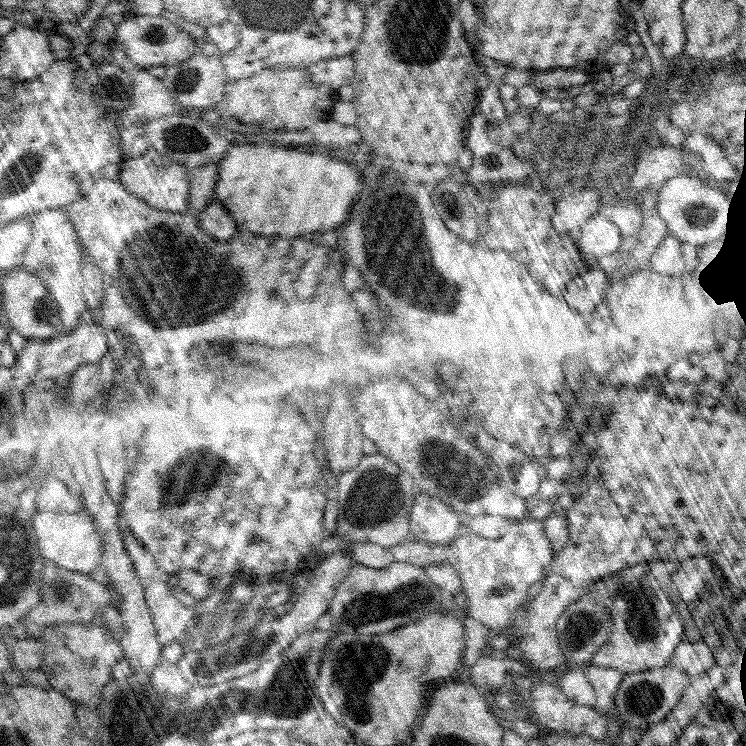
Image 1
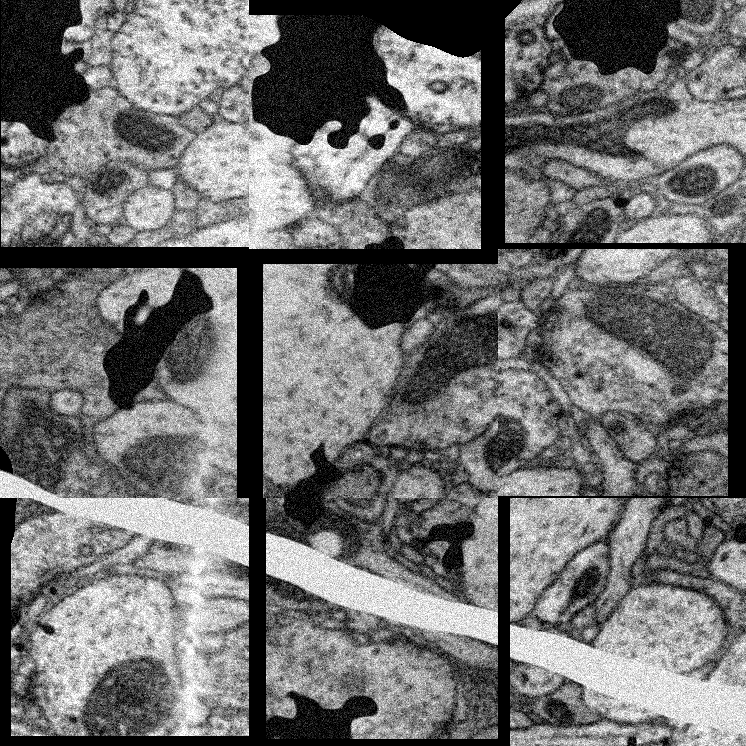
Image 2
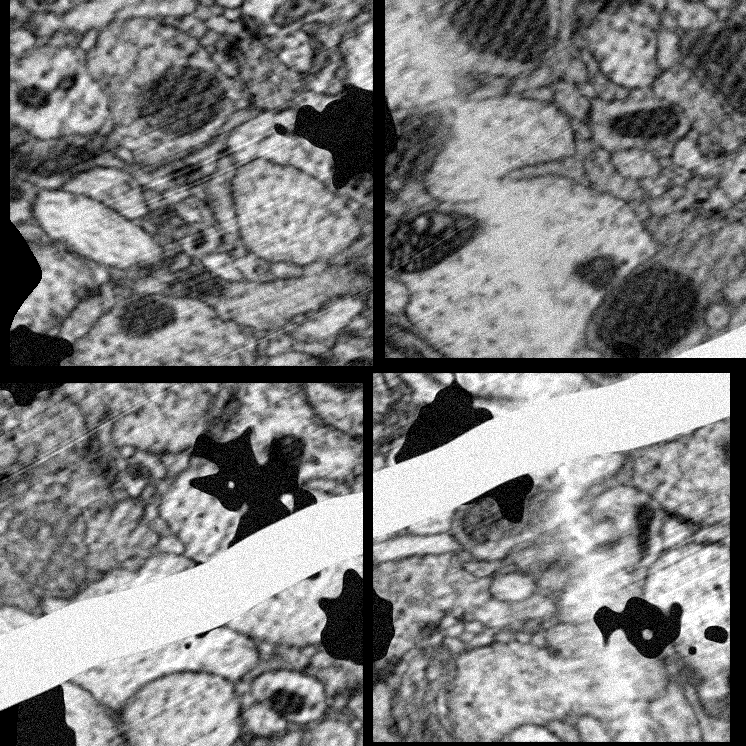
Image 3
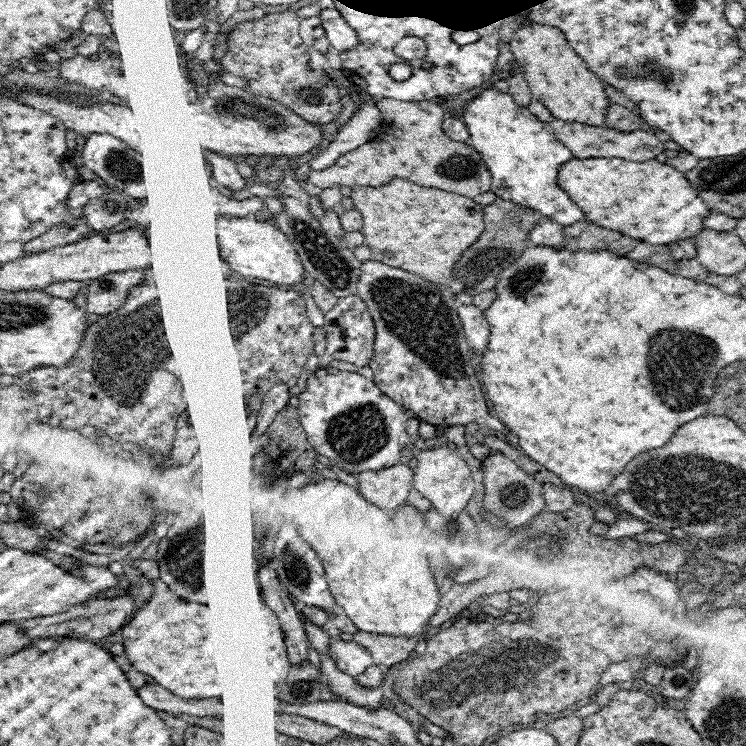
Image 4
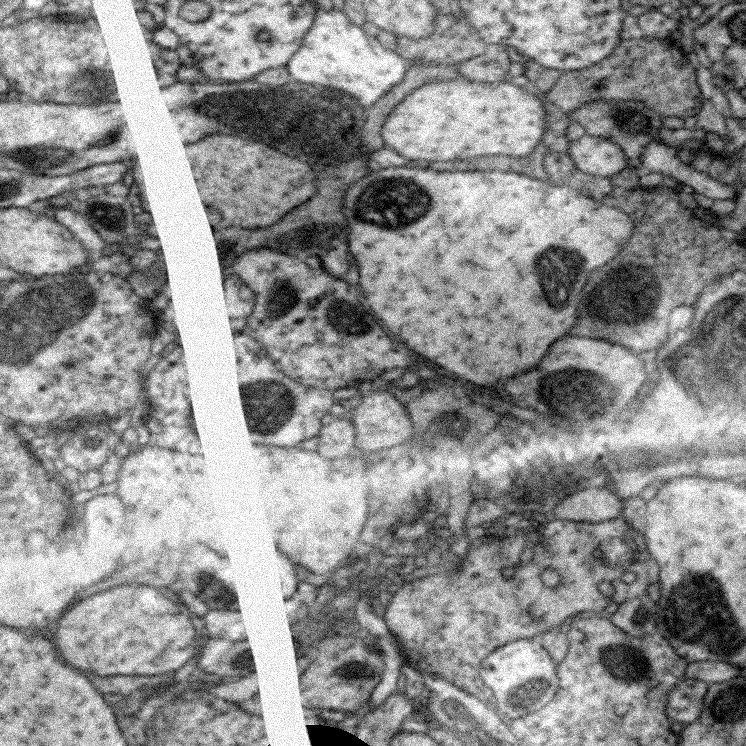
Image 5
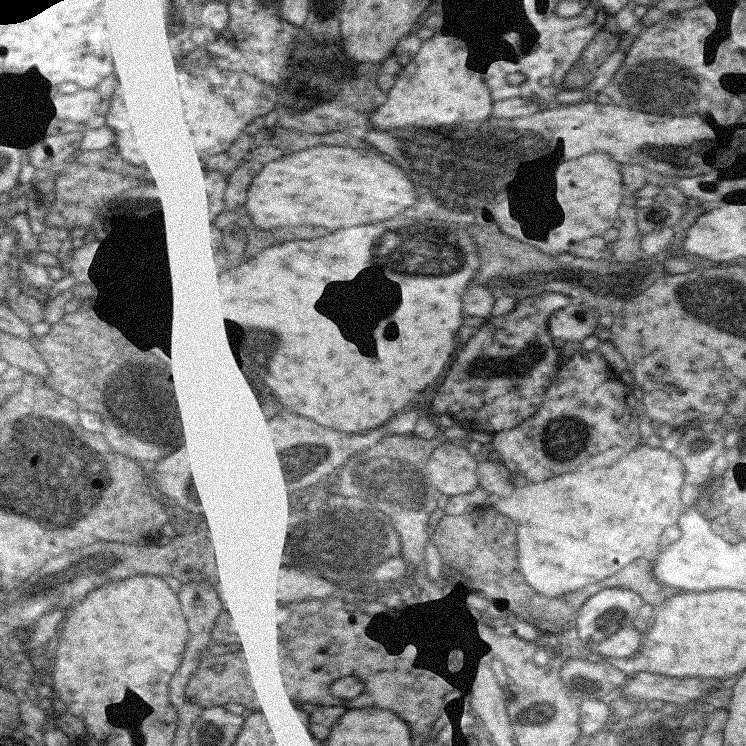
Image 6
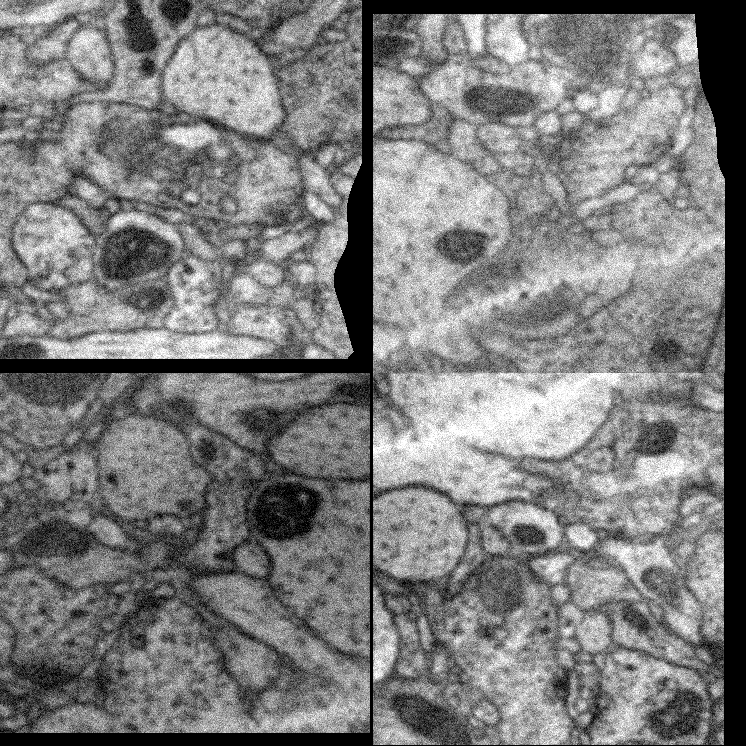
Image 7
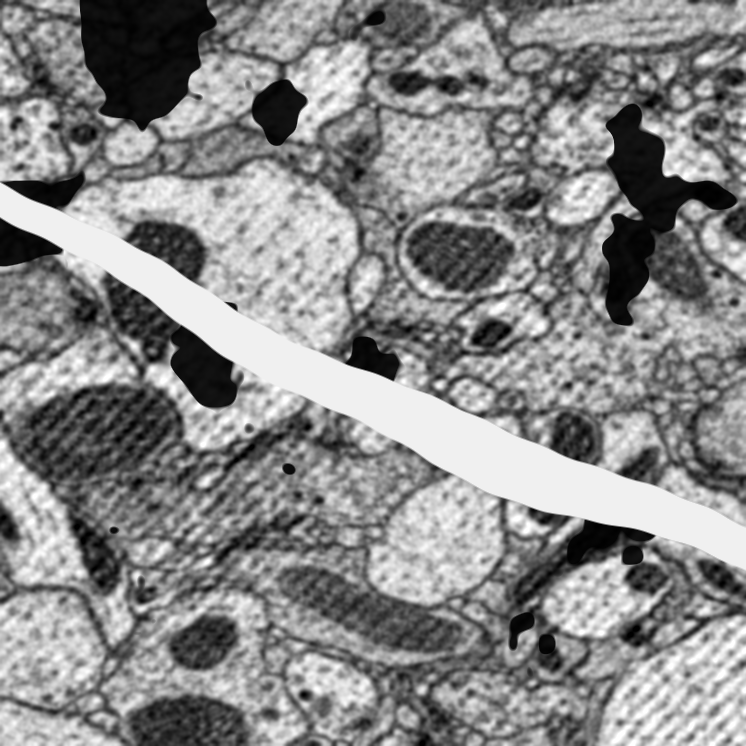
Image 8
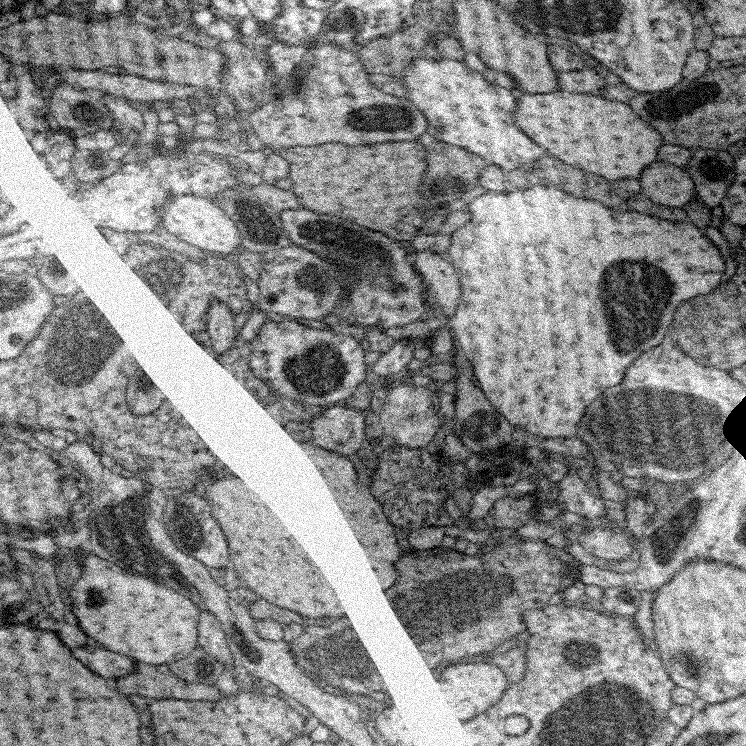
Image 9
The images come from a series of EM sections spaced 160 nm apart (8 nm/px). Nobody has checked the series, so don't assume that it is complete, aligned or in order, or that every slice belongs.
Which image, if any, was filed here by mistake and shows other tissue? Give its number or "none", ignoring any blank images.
1

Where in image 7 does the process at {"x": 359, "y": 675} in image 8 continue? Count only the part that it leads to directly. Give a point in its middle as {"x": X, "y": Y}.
{"x": 58, "y": 249}

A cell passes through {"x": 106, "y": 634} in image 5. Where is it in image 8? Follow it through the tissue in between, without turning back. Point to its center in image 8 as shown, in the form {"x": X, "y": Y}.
{"x": 594, "y": 599}

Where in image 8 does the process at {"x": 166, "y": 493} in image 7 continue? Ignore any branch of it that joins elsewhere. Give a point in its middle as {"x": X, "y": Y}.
{"x": 419, "y": 163}

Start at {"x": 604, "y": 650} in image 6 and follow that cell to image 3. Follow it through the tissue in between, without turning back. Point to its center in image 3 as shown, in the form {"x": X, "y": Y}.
{"x": 262, "y": 721}

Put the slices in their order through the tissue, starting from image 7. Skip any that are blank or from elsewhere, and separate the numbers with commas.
7, 3, 6, 5, 2, 4, 9, 8

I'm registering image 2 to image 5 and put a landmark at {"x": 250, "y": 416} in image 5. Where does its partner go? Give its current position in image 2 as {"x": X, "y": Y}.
{"x": 508, "y": 445}

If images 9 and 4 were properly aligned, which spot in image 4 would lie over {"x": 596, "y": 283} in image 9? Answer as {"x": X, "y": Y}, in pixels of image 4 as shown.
{"x": 648, "y": 354}

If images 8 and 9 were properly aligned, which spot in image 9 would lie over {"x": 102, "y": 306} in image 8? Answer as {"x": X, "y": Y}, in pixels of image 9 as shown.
{"x": 682, "y": 317}

